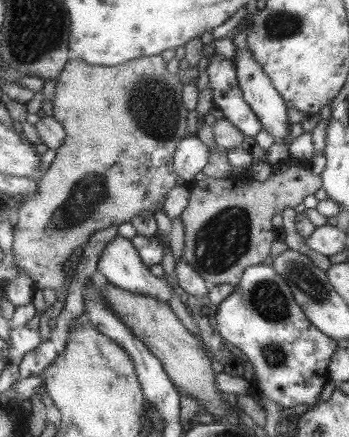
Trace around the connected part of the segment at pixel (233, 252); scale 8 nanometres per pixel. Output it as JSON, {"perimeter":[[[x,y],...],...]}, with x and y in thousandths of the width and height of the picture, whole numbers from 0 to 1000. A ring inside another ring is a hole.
{"perimeter":[[[834,366],[779,368],[779,396],[762,414],[731,414],[708,400],[645,410],[593,405],[559,419],[547,432],[542,467],[516,492],[524,506],[527,565],[524,584],[547,611],[602,652],[656,648],[670,657],[688,648],[699,620],[713,609],[754,604],[777,579],[782,551],[797,547],[802,524],[777,513],[791,487],[811,487],[819,474],[845,478],[880,446],[903,446],[926,426],[926,405],[900,400],[891,389],[845,380]]]}

